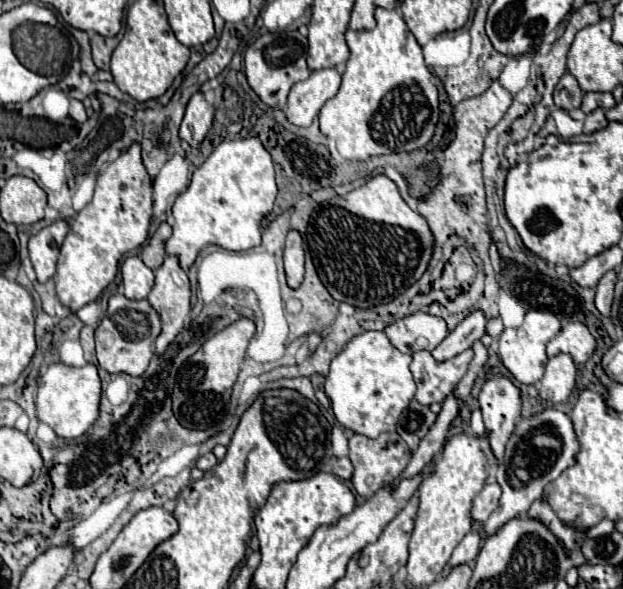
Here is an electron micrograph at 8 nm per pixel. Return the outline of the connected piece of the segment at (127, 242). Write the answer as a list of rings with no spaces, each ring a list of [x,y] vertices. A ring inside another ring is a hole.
[[[133,143],[127,151],[121,153],[121,159],[109,163],[107,173],[103,171],[97,177],[97,187],[91,203],[75,215],[71,231],[61,245],[55,285],[63,305],[67,305],[75,313],[79,307],[99,297],[99,293],[115,279],[121,257],[145,243],[151,213],[153,179],[149,177],[141,161],[141,145]]]

